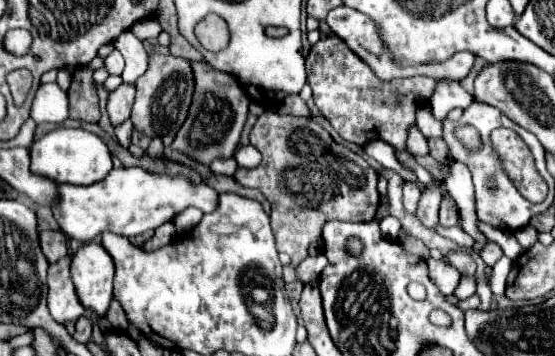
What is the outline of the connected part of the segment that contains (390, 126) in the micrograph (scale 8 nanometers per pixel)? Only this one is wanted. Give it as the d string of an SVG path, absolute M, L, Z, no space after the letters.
M323 37L319 43L315 43L307 55L307 79L313 89L313 101L321 115L333 125L333 129L347 141L355 145L365 145L371 139L383 139L391 145L399 145L401 151L407 149L407 129L415 123L415 109L431 97L435 89L435 79L427 77L413 77L413 79L393 79L391 83L379 81L375 73L343 43L339 37Z

